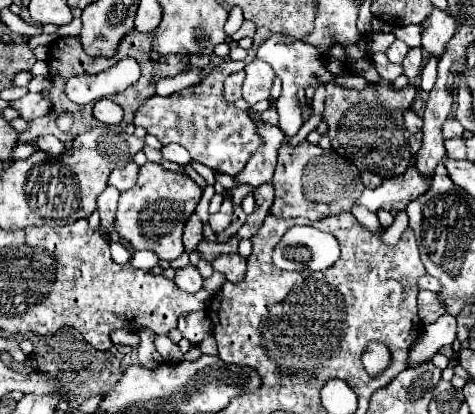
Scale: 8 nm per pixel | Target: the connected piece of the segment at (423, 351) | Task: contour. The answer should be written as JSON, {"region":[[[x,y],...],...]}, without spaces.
{"region":[[[444,314],[434,324],[428,324],[424,332],[418,336],[414,346],[410,348],[408,366],[428,362],[438,352],[438,348],[454,344],[454,340],[456,340],[456,318]]]}

